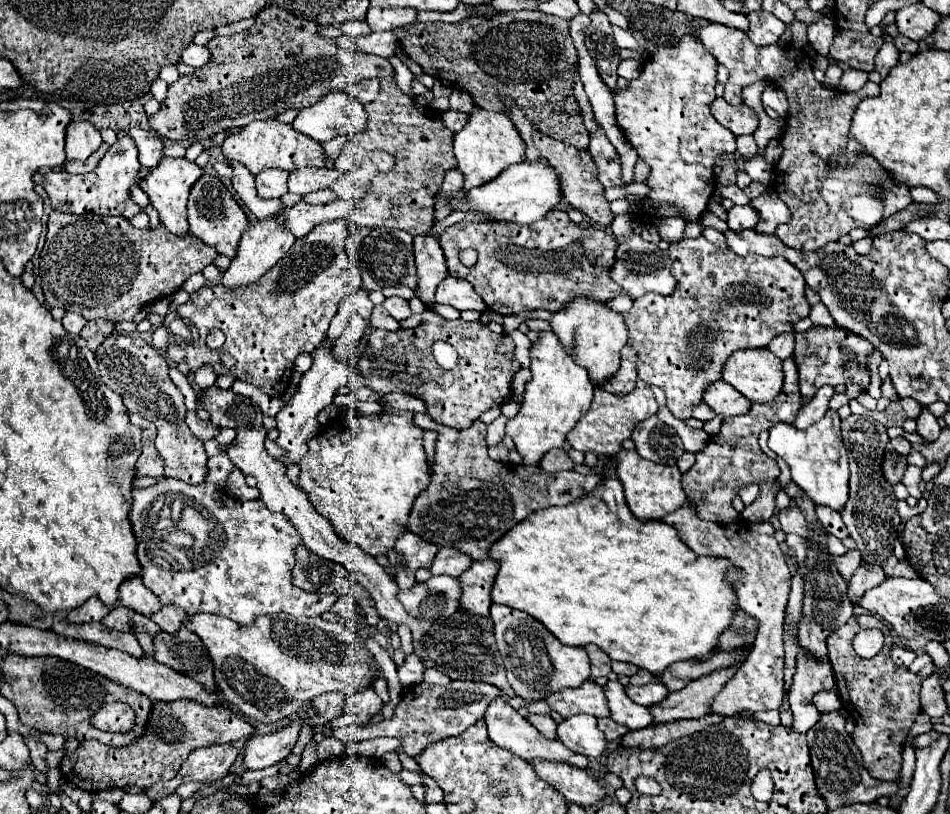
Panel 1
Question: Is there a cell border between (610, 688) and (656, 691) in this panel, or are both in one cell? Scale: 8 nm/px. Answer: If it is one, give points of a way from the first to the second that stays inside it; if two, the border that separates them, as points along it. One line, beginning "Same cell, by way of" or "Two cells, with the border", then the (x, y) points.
Two cells, with the border (624, 687), (628, 699), (633, 700), (633, 702), (636, 702), (641, 706), (649, 707)

